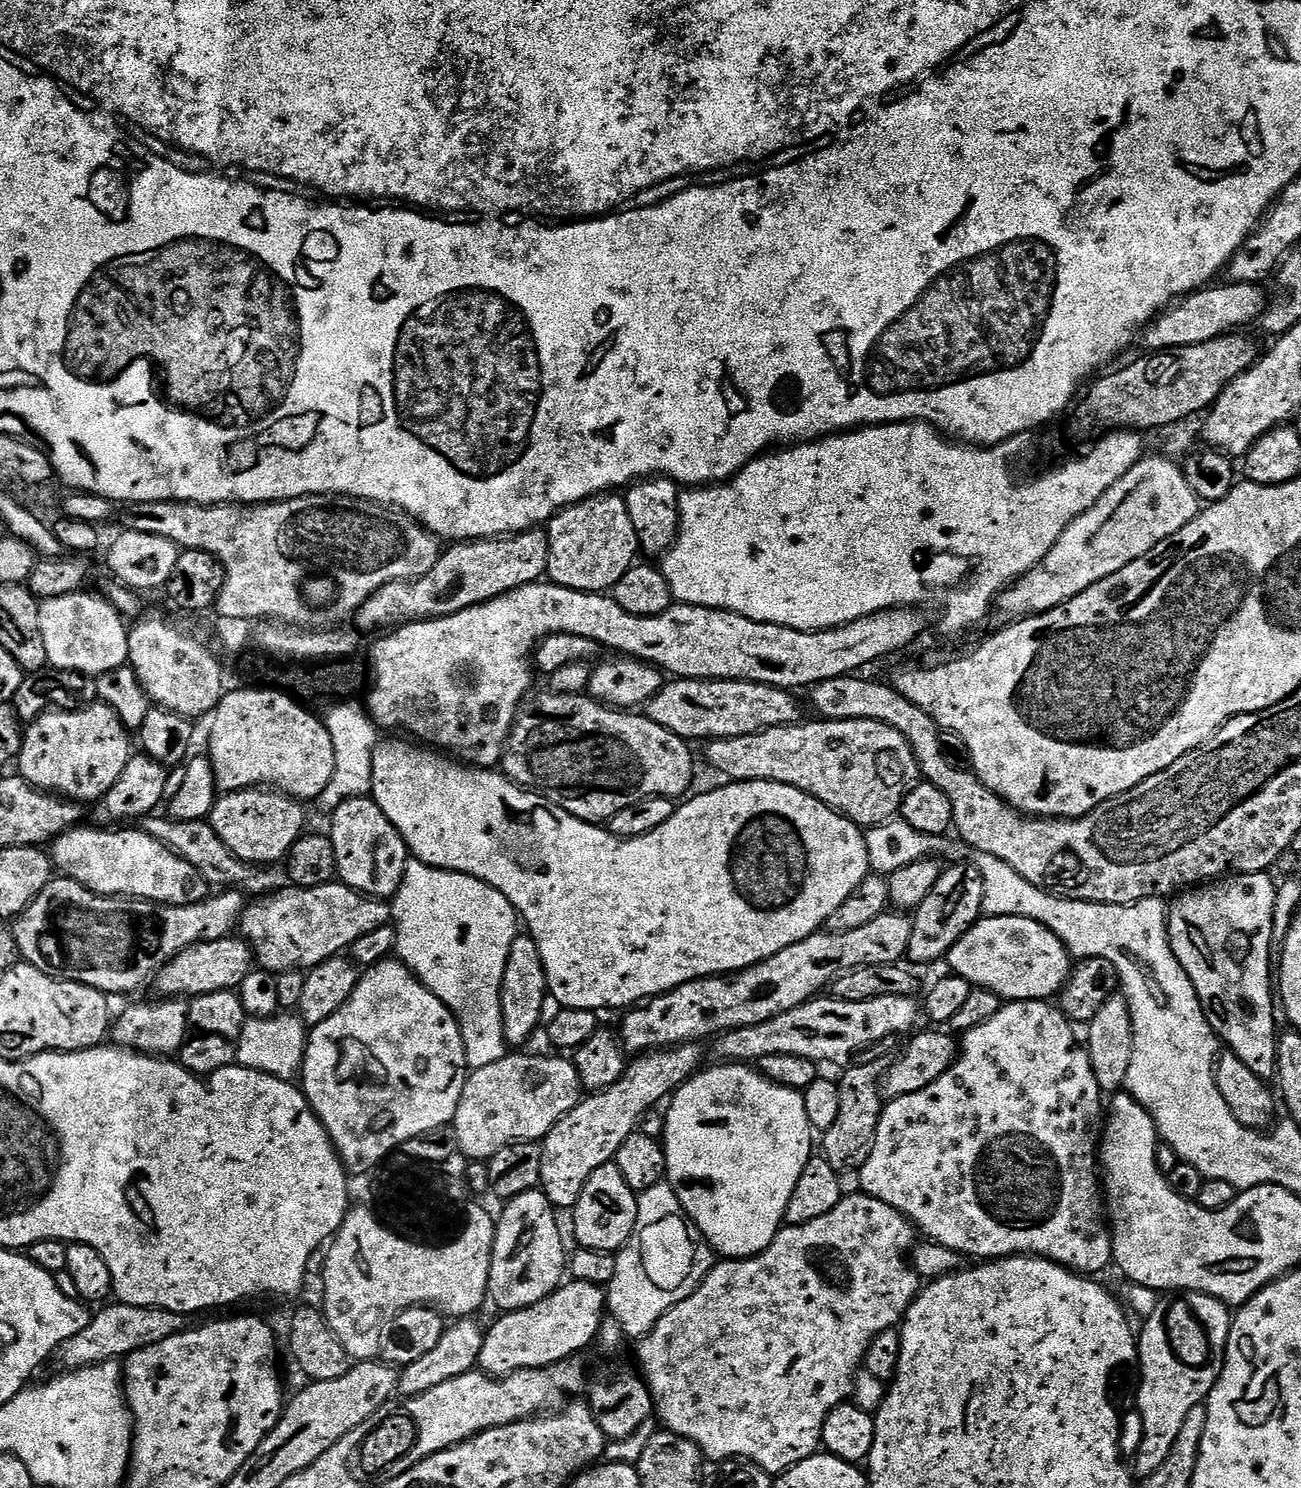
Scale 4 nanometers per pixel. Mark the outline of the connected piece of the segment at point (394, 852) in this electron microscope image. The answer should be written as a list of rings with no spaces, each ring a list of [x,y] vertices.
[[[359,796],[342,802],[342,806],[331,813],[330,820],[330,839],[339,879],[363,896],[395,897],[401,891],[400,883],[404,880],[410,853],[402,834],[394,830],[390,818],[386,818],[386,814],[382,814],[380,807],[368,796]]]

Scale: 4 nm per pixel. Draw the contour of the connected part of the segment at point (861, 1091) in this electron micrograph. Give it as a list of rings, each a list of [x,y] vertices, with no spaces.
[[[864,1064],[861,1068],[849,1067],[844,1077],[839,1077],[840,1093],[838,1094],[838,1119],[830,1130],[822,1133],[824,1148],[822,1154],[834,1166],[838,1173],[855,1172],[870,1158],[870,1150],[874,1146],[874,1138],[878,1130],[882,1111],[882,1072],[872,1064]]]

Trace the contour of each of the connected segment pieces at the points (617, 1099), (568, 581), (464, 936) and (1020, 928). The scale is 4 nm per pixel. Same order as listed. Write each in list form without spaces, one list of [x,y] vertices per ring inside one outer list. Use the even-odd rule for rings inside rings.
[[[700,1042],[691,1044],[678,1044],[667,1050],[643,1053],[639,1058],[633,1059],[624,1072],[624,1076],[614,1086],[610,1086],[605,1092],[594,1092],[585,1095],[579,1104],[574,1106],[567,1114],[548,1131],[548,1135],[542,1141],[542,1178],[540,1188],[544,1196],[557,1210],[571,1210],[576,1207],[578,1198],[582,1194],[582,1186],[598,1170],[598,1166],[610,1164],[615,1161],[618,1154],[618,1146],[630,1138],[632,1132],[637,1131],[640,1119],[647,1111],[655,1109],[659,1100],[667,1101],[675,1093],[677,1088],[692,1079],[701,1071],[704,1060],[705,1045]]]
[[[601,494],[568,505],[548,521],[546,535],[550,546],[547,579],[579,592],[607,593],[634,566],[640,548],[630,510],[620,494]]]
[[[420,864],[418,870],[420,896],[400,894],[391,905],[396,930],[396,952],[413,976],[455,1014],[464,1039],[469,1069],[491,1066],[510,1052],[504,1037],[500,991],[504,988],[510,946],[518,935],[517,910],[501,892],[478,878],[461,872],[446,872],[443,868],[431,868],[428,864]]]
[[[1021,916],[981,917],[958,939],[946,955],[947,962],[955,975],[963,977],[973,987],[987,989],[1006,1002],[1053,999],[1063,991],[1074,967],[1071,953],[1045,924]]]

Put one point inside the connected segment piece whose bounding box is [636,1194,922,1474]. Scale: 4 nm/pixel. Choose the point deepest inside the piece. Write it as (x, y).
(748, 1368)

